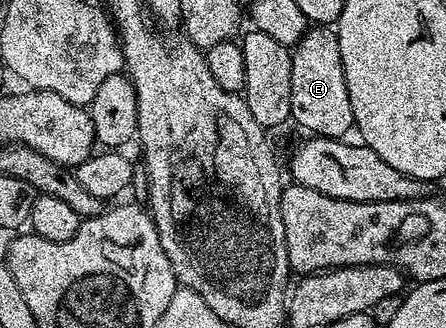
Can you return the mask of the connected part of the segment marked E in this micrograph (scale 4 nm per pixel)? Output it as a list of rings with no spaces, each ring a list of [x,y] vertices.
[[[311,26],[308,27],[307,33],[301,37],[299,40],[299,43],[295,45],[292,53],[291,53],[291,65],[293,66],[293,94],[291,95],[291,120],[294,121],[294,123],[299,123],[301,127],[304,128],[305,131],[304,133],[307,134],[314,134],[316,136],[329,136],[332,138],[343,138],[346,137],[348,134],[346,133],[347,131],[352,131],[352,129],[355,128],[355,119],[353,118],[353,102],[349,102],[349,86],[345,86],[345,70],[341,66],[341,46],[339,45],[339,37],[336,35],[334,31],[330,27],[327,26]]]

